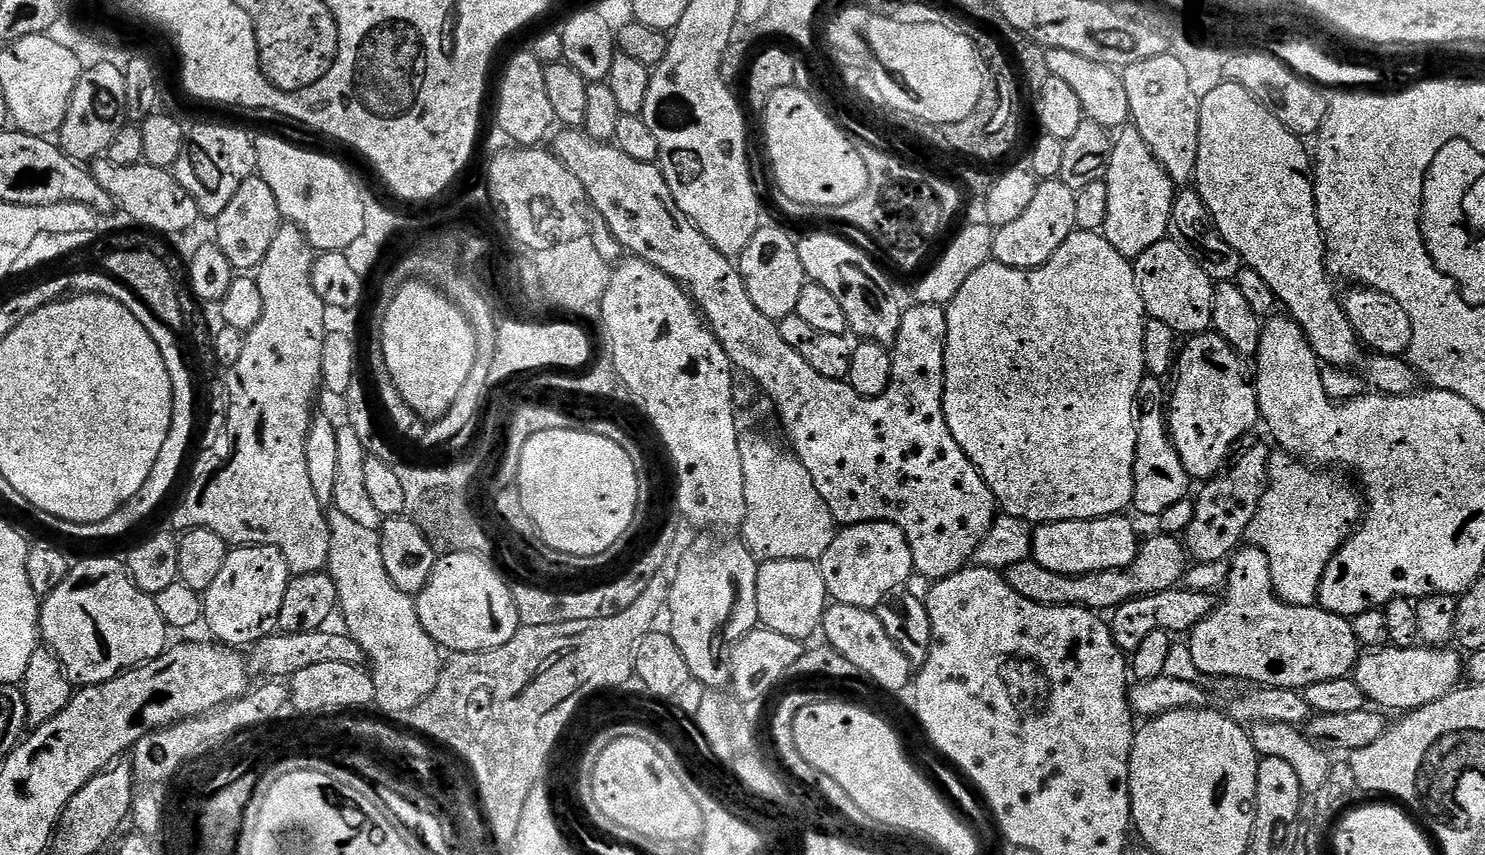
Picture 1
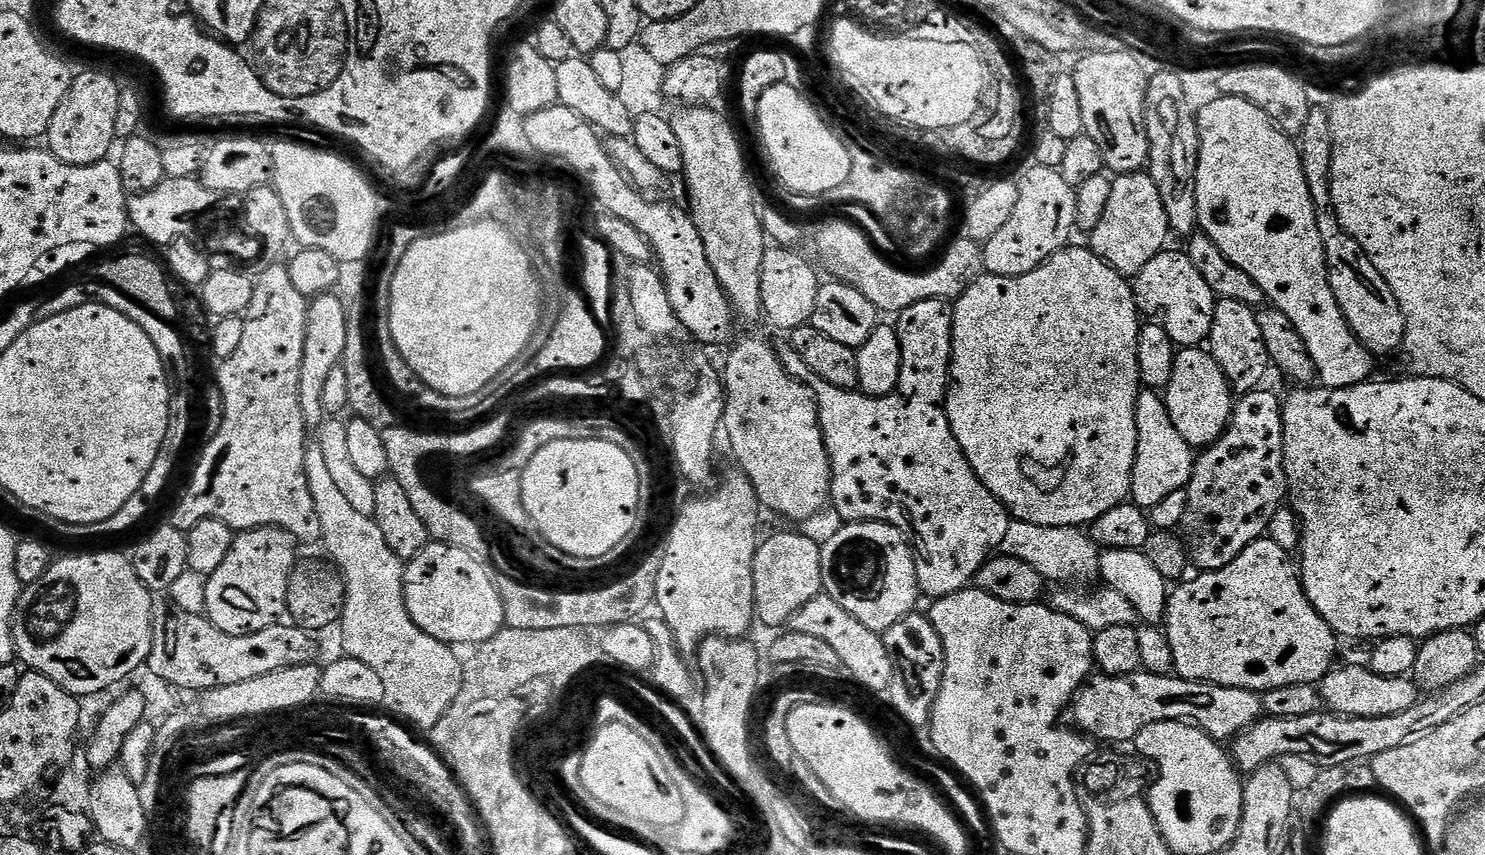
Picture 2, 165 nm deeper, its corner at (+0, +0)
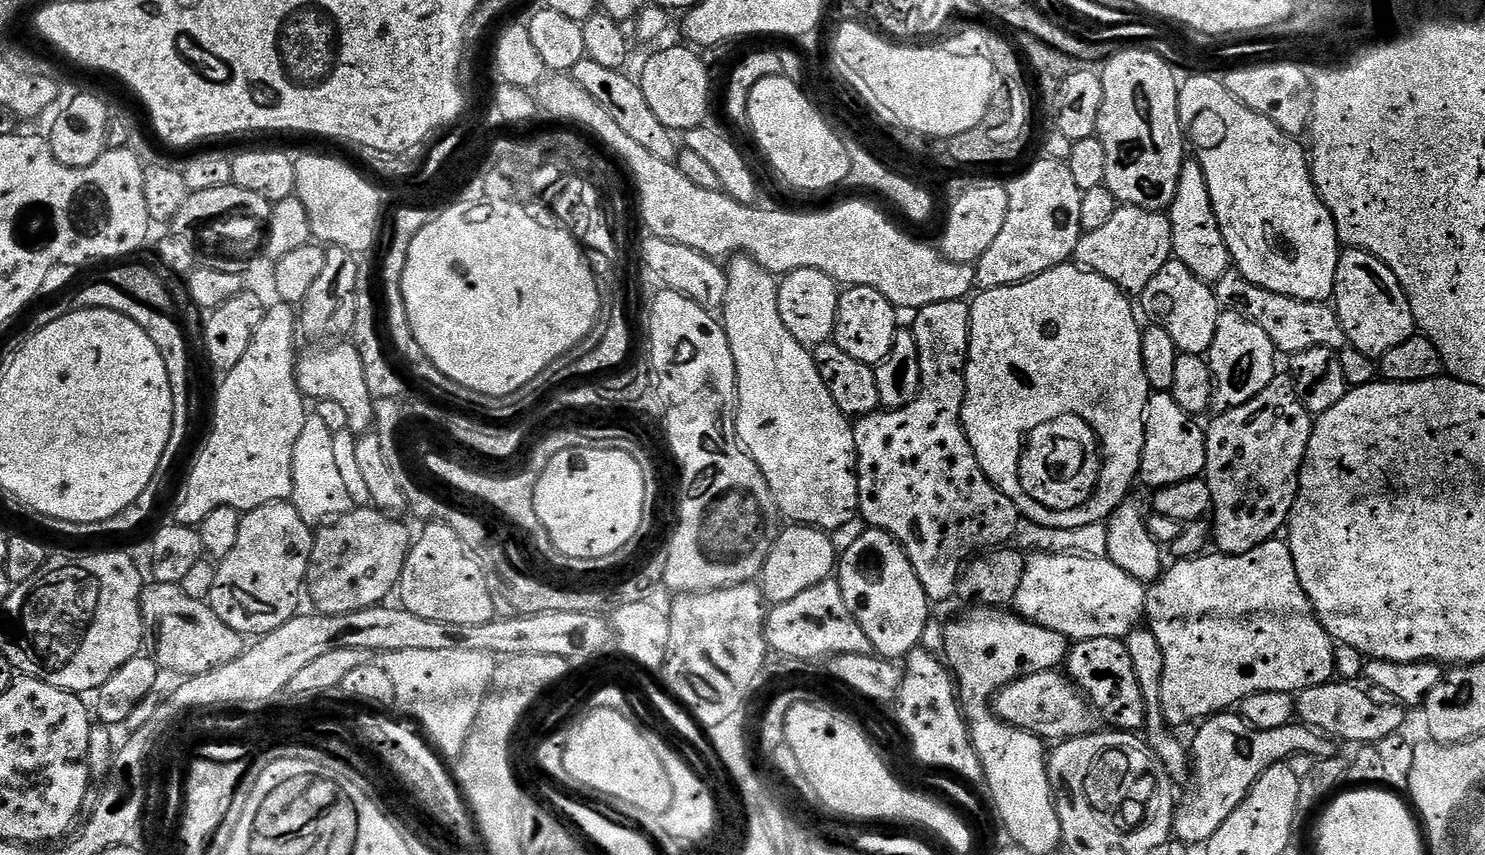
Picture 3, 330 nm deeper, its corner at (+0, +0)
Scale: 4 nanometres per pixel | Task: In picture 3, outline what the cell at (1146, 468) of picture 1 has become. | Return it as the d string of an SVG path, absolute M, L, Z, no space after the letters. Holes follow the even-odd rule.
M1152 392L1148 398L1148 405L1144 411L1144 445L1142 446L1142 458L1140 459L1139 483L1149 484L1152 490L1165 488L1178 482L1186 482L1195 476L1203 477L1206 466L1206 432L1195 415L1182 406L1172 396L1171 392Z

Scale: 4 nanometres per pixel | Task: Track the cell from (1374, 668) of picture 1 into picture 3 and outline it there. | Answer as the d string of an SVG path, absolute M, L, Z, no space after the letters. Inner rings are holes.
M1329 682L1322 686L1310 686L1296 696L1296 714L1299 723L1317 728L1337 742L1349 745L1378 742L1387 736L1395 736L1404 724L1405 709L1399 703L1383 704L1368 692L1352 684Z

